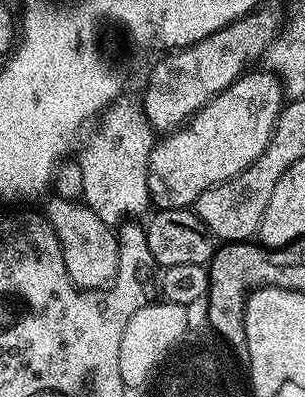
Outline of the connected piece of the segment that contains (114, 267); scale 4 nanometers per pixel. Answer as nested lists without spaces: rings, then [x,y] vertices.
[[[58,196],[52,199],[47,210],[45,209],[45,214],[61,244],[63,263],[69,272],[69,280],[81,290],[102,290],[110,287],[114,283],[115,273],[119,270],[119,240],[116,231],[107,226],[105,220],[101,220],[101,216],[97,216],[97,212],[90,210],[82,201],[70,202]]]

